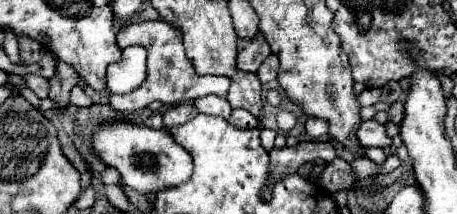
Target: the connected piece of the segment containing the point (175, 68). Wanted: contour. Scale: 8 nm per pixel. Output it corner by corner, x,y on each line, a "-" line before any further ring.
162,19
158,21
140,21
124,27
116,35
118,45
124,49
128,45
144,45
148,51
148,81
140,85
134,93
130,95
112,95
110,97
110,107
116,111
136,111
142,107
148,107
152,101
168,103
168,105
178,105
178,103
192,103
200,97
206,95
218,95
218,97
228,97
228,87
230,87
230,77
224,75
198,75
192,61
184,53
182,45
182,31
176,29
172,23
166,23

